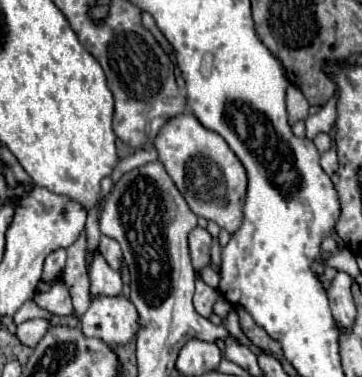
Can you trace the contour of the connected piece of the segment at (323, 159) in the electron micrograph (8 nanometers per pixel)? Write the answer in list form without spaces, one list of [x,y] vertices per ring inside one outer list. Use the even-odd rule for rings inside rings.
[[[330,148],[320,156],[320,165],[329,176],[332,176],[338,170],[339,161],[334,148]]]

